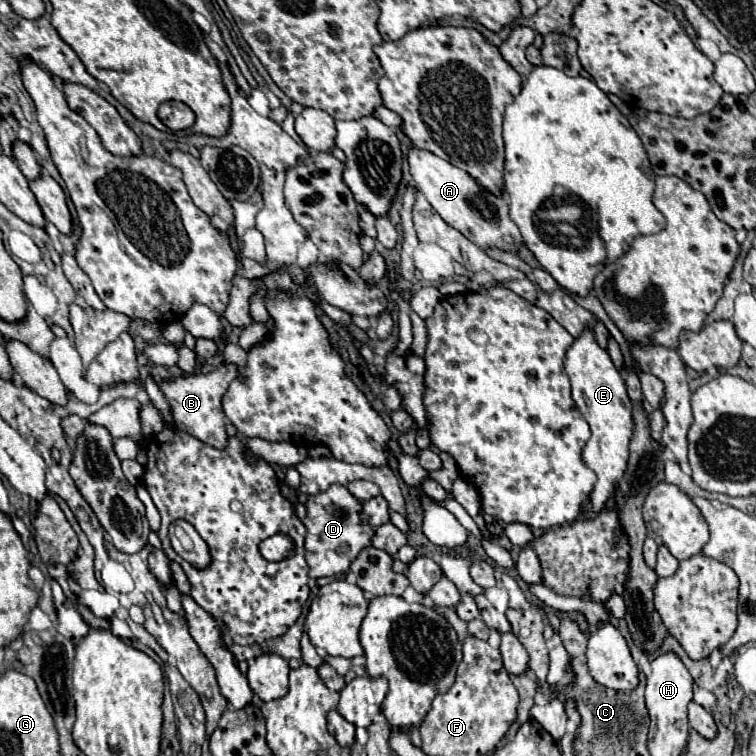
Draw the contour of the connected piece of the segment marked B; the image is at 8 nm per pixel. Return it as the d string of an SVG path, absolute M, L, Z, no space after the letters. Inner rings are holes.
M223 364L215 368L209 374L187 374L177 378L167 378L159 382L159 390L165 394L169 402L169 412L173 418L173 424L177 430L195 436L197 440L213 446L213 448L225 448L227 444L227 432L225 432L225 414L221 406L221 398L227 392L227 386L237 376L235 364Z

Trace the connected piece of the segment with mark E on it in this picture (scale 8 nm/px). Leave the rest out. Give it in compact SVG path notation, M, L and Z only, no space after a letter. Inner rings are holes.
M585 328L581 336L575 338L575 342L569 346L565 354L563 366L571 380L573 400L591 428L591 438L585 444L581 458L597 476L589 502L591 510L599 512L605 506L607 498L611 496L615 482L619 482L625 472L625 464L629 458L629 440L633 434L633 414L631 414L633 404L627 396L621 372L613 366L609 352L597 344L593 328Z

